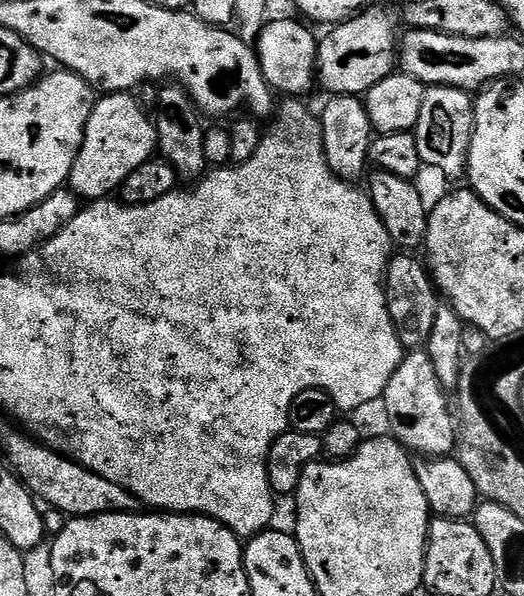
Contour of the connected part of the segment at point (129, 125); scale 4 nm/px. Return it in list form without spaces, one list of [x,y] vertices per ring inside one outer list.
[[[132,93],[98,97],[87,120],[85,139],[69,173],[68,189],[81,200],[96,200],[116,195],[123,180],[158,153],[157,128],[150,111]]]

